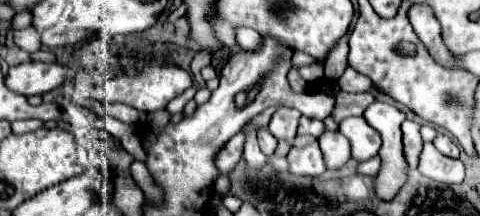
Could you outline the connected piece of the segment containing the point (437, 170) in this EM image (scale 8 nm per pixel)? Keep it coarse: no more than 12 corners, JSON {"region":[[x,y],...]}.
{"region":[[424,143],[418,171],[446,185],[462,183],[460,159]]}

